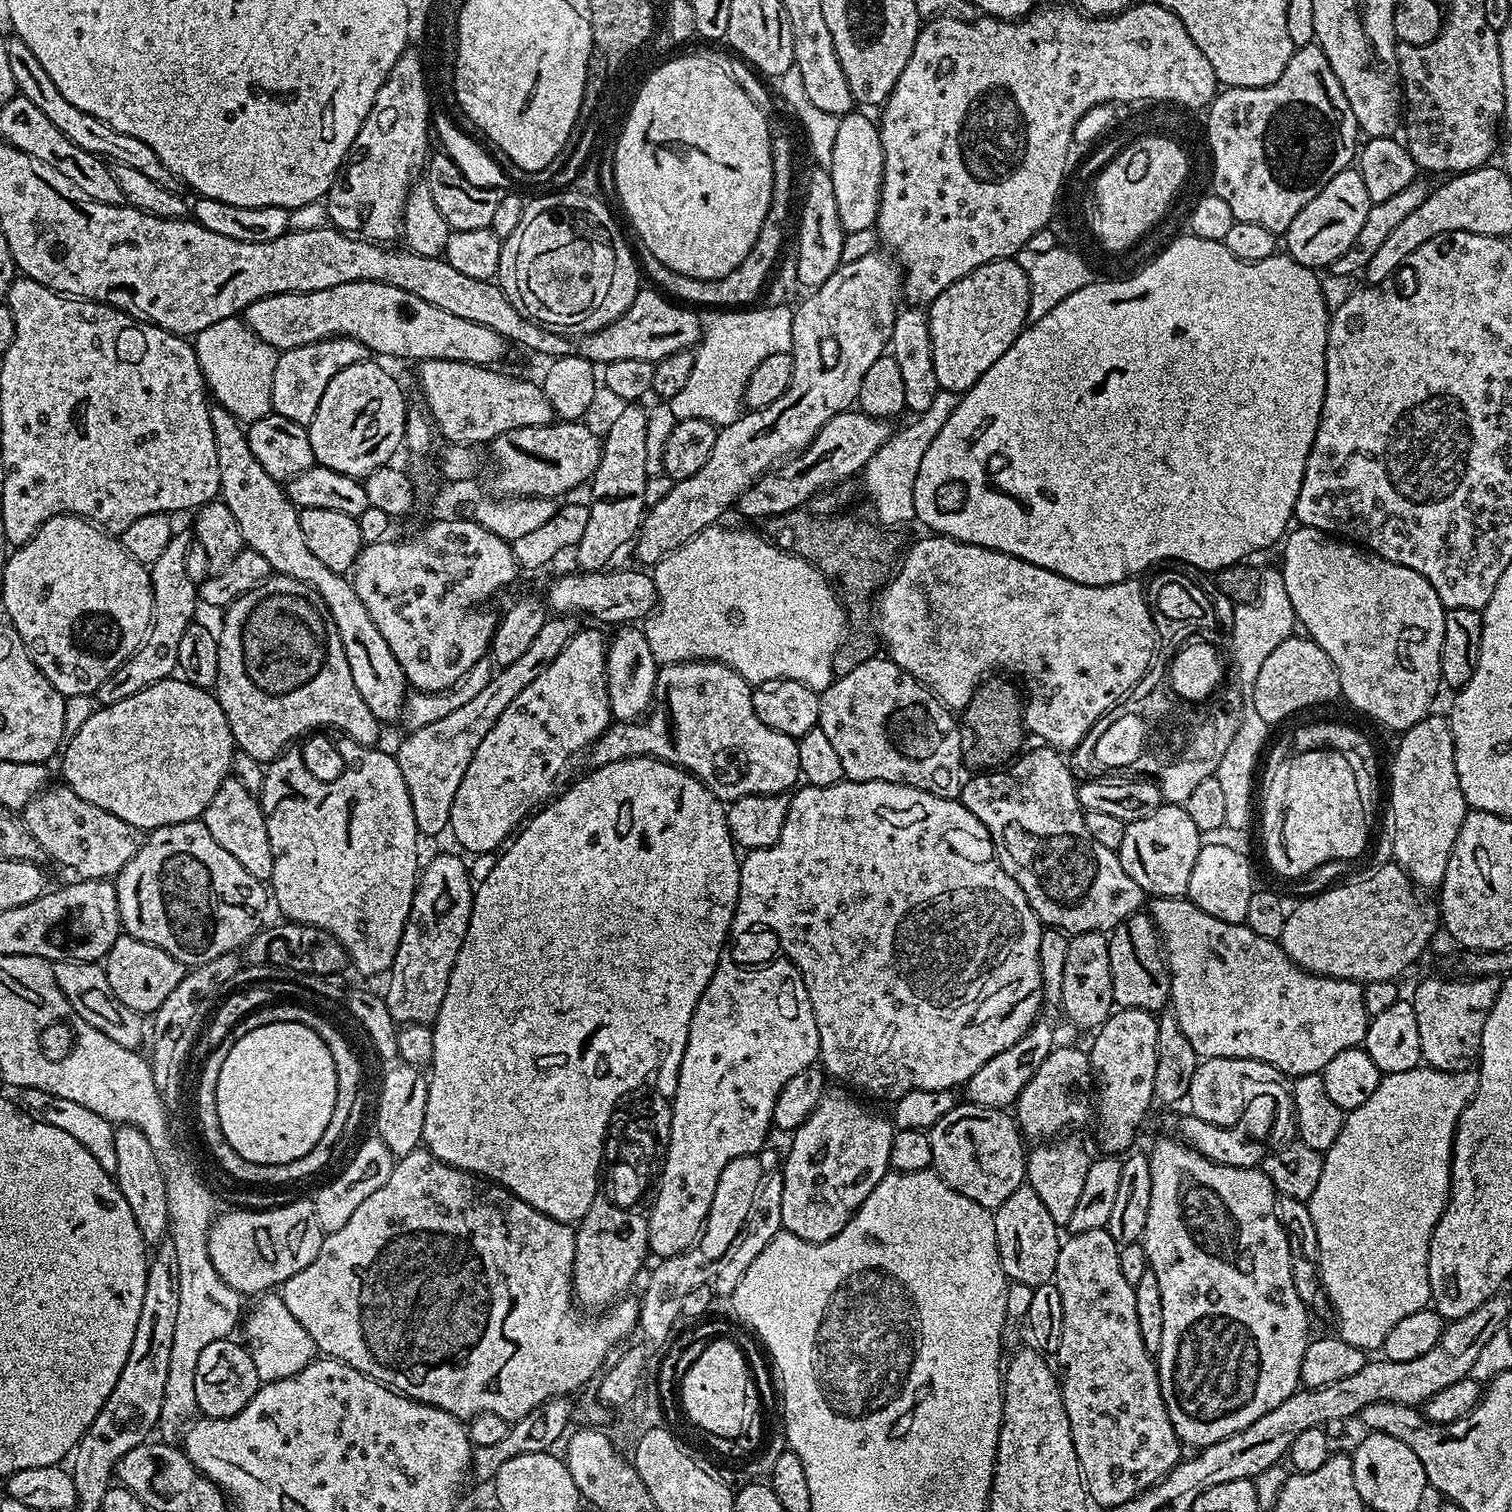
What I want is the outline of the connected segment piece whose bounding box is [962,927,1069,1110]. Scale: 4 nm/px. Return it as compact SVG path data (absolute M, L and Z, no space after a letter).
M1045 927L1042 940L1039 942L1039 968L1042 970L1042 986L1044 1001L1035 1023L1028 1028L1027 1034L1001 1054L990 1058L986 1066L974 1070L974 1074L962 1086L963 1099L969 1104L977 1104L983 1108L1007 1109L1015 1105L1017 1098L1026 1084L1038 1072L1046 1058L1056 1046L1056 1026L1062 1018L1060 1007L1062 998L1063 967L1066 966L1066 953L1069 949L1067 933L1057 928Z

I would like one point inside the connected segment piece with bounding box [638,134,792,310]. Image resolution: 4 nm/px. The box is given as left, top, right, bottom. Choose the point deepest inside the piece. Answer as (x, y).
(744, 284)

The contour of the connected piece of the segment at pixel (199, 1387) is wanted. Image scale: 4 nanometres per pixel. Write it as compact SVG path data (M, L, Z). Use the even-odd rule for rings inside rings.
M232 1338L215 1340L206 1346L206 1350L202 1350L202 1354L198 1354L198 1366L194 1370L194 1398L197 1409L213 1420L238 1414L238 1410L242 1410L246 1402L254 1398L262 1383L247 1347L234 1341Z

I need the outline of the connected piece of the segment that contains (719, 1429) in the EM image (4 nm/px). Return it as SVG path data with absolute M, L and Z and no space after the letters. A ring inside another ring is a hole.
M713 1339L712 1343L706 1346L706 1350L698 1354L698 1362L694 1362L690 1370L686 1370L686 1378L680 1387L680 1408L700 1427L701 1433L709 1432L732 1440L744 1434L752 1420L757 1419L756 1384L748 1375L748 1360L744 1357L743 1350L734 1341Z

